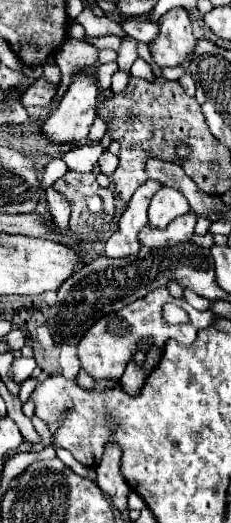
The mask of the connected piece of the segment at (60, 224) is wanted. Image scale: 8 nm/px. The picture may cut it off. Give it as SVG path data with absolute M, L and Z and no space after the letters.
M51 187L45 191L45 197L47 197L47 207L49 207L53 227L61 233L67 233L69 231L69 213L71 213L67 199Z

